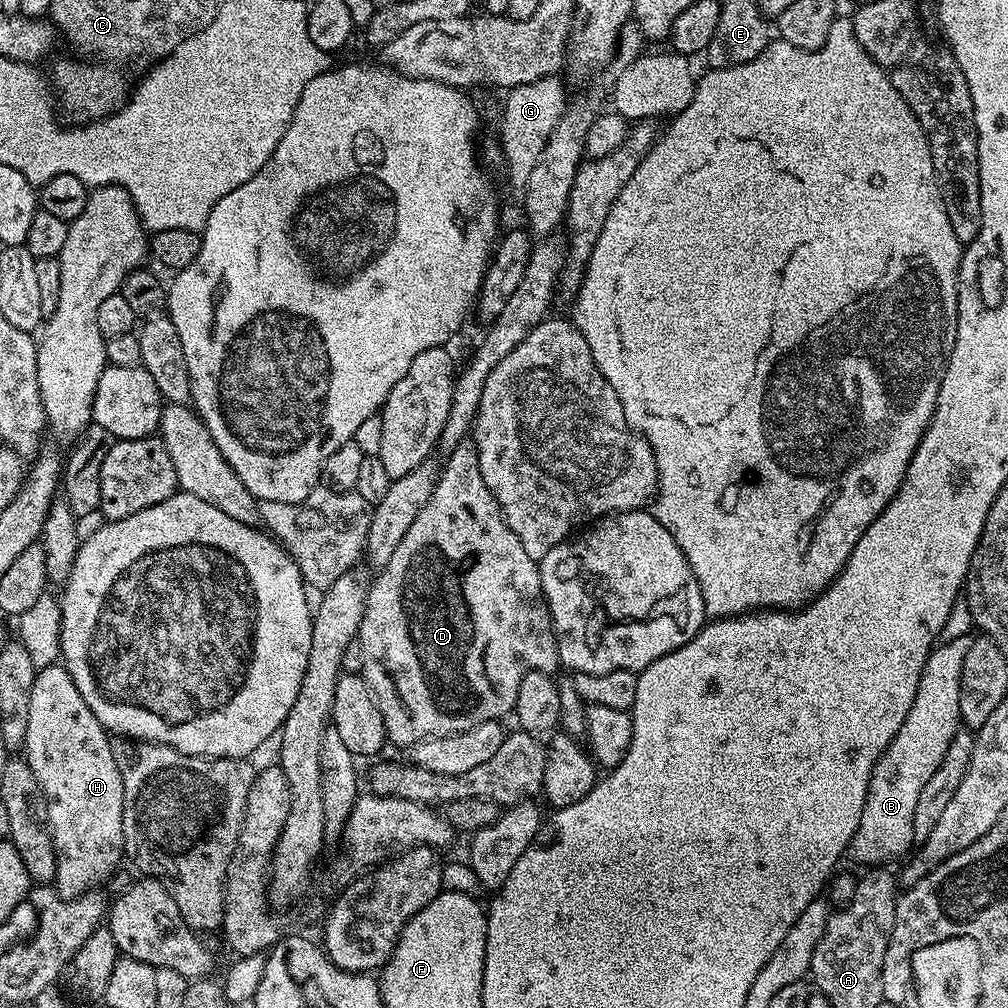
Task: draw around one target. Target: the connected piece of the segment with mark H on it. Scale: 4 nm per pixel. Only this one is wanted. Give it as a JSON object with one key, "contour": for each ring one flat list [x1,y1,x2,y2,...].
{"contour":[[57,662,39,669,34,678,34,687,30,689,30,723,26,725,26,738,22,749,23,755,28,761,30,770,34,770,34,778,38,778,38,786,42,786,44,797,48,803,48,821,50,822,50,830,52,831,52,841,54,842,54,854,56,855,56,879,54,887,61,896,71,898,80,896,84,892,91,892,99,889,100,884,104,884,108,879,115,877,118,870,120,860,125,859,124,855,124,834,122,832,122,816,124,814,124,791,122,790,122,764,112,753,112,744,109,733,98,722,98,718,94,718,94,714,90,710,90,706,86,706,86,698,82,698,82,694,78,694,78,686,74,686,74,678,70,678,70,674,64,669,63,663]]}

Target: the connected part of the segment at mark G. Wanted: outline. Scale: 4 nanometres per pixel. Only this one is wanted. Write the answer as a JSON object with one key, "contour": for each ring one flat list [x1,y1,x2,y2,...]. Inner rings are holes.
{"contour":[[559,75,547,76,536,82,523,83,522,86,507,91,504,116,500,126,501,153,505,163,508,162,508,178,512,194,516,200,523,199,527,179,534,170,534,165,541,157,558,118,562,116,568,105,568,97]]}

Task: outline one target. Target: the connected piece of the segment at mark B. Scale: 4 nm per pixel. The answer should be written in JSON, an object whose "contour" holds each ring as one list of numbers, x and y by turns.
{"contour":[[971,635,956,636,945,644,937,643,929,651,918,690,912,699,910,714,906,714,898,734,894,734,890,746,886,746,872,771,866,806,862,810,858,830,854,830,854,838,850,838,846,849,847,859,852,859,854,863,876,866,888,862,884,860,902,855,908,847,913,847,912,831,918,794,922,794,922,786,930,782,930,774,934,774,938,762,942,762,946,746,950,746,954,734,961,727,958,698,962,662,966,662,972,641]]}

